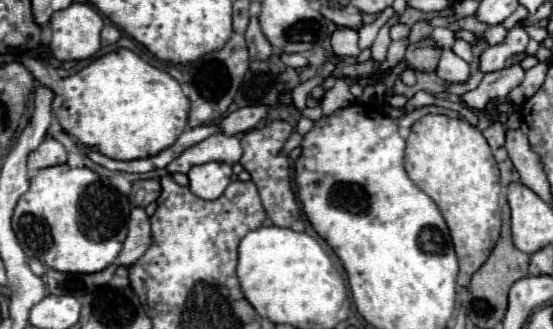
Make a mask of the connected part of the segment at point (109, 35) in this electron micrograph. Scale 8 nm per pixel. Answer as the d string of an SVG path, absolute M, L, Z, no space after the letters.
M107 24L101 32L101 42L103 42L103 46L109 46L109 44L115 44L119 40L119 36L121 36L121 32L113 24Z

